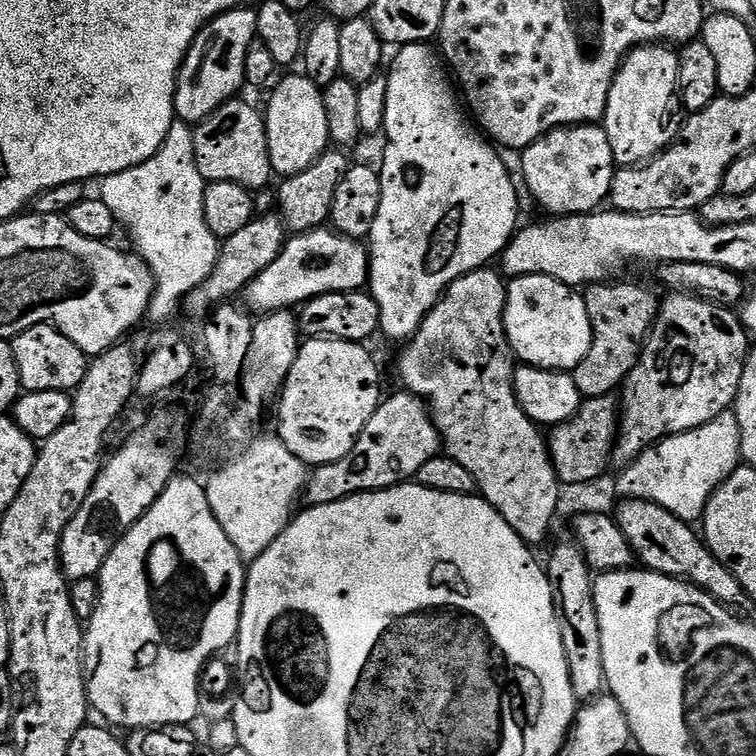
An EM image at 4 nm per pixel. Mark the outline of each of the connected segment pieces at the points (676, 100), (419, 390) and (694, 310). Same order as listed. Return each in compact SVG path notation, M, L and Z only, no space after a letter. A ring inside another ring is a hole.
M650 44L635 49L616 72L602 127L610 138L610 150L617 165L647 165L679 137L682 127L679 61L679 55L671 47Z
M485 266L465 276L459 276L445 290L444 295L440 297L440 301L432 307L430 314L422 322L419 332L416 333L411 343L407 345L407 348L409 348L408 353L404 356L404 373L401 374L400 380L404 383L401 385L407 391L411 392L413 396L420 397L428 405L435 419L436 428L440 431L443 451L450 458L454 458L454 462L458 462L462 466L466 466L466 470L470 470L479 495L487 500L489 506L524 539L525 544L537 546L536 544L542 543L547 538L548 531L552 528L552 519L556 516L556 507L560 504L562 485L556 476L552 460L548 456L545 433L524 413L522 406L518 406L516 381L514 379L514 357L512 355L512 347L508 344L508 335L504 329L504 307L508 301L508 284L505 277L499 271L496 273L494 269L495 267Z
M683 292L668 294L659 305L656 322L644 341L640 363L634 366L622 385L622 431L616 447L612 449L611 463L619 466L632 464L645 450L668 436L706 426L706 422L718 418L718 414L729 411L735 405L742 370L748 361L748 343L750 337L744 330L741 317L733 309L720 308L696 296L686 296Z

